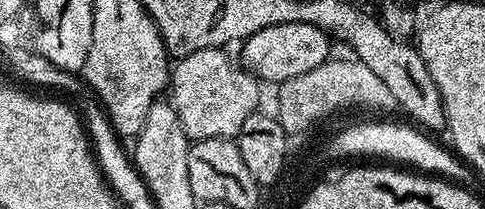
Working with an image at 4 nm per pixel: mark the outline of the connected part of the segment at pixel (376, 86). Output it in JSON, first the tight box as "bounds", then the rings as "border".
{"bounds":[275,57,394,138],"border":[[[356,57],[348,58],[330,58],[309,73],[278,84],[275,117],[288,138],[303,134],[311,125],[335,111],[370,111],[373,114],[370,116],[381,117],[388,107],[394,106],[387,85],[383,85],[383,81],[379,81],[379,77],[375,77],[375,73],[371,73],[371,69],[367,69],[367,65],[360,63]]]}

